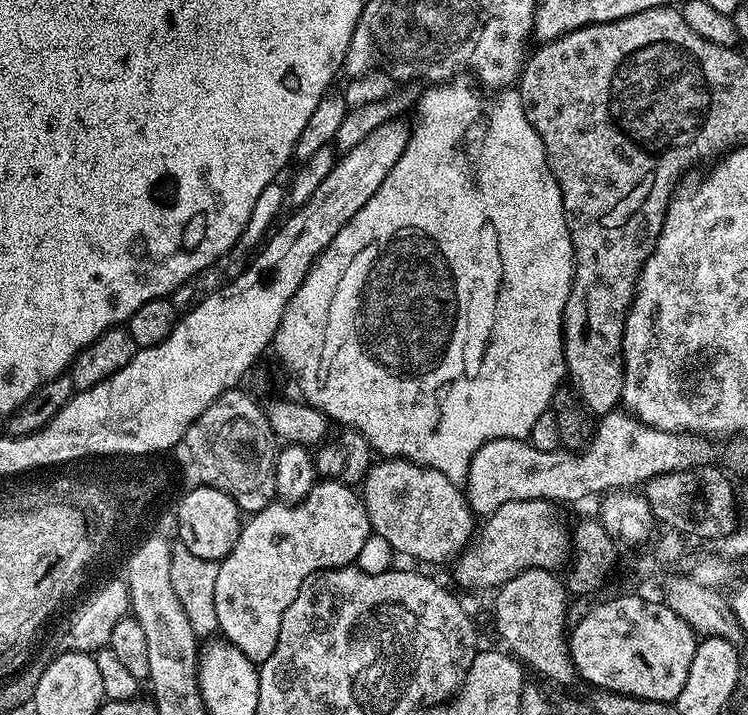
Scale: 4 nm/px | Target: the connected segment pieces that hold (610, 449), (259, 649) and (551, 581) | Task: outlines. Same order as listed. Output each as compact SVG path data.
M627 410L607 412L604 416L599 417L591 439L583 451L538 450L534 445L528 443L527 439L498 438L486 442L476 451L470 462L466 481L466 497L468 505L475 515L487 518L494 510L498 510L498 506L506 506L506 502L551 500L563 505L562 503L568 504L571 500L584 500L587 496L594 495L595 492L605 494L613 489L632 490L663 472L673 472L679 468L699 468L709 459L708 448L704 444L707 443L697 442L679 432L658 430L654 426L642 422Z
M335 478L315 483L304 500L296 503L273 502L261 512L253 512L240 529L240 537L230 554L219 561L218 582L214 582L214 610L218 618L218 632L233 644L253 664L259 666L278 646L278 630L282 614L298 598L302 582L325 568L346 568L355 565L359 552L373 530L364 508L361 493L355 487Z
M526 568L519 572L514 578L510 578L505 584L499 585L495 593L496 605L492 608L492 620L496 623L496 632L500 635L499 643L517 660L523 662L529 669L541 672L544 676L549 676L552 680L557 680L560 684L568 684L571 680L577 679L576 666L572 661L572 653L568 651L568 636L566 628L564 632L564 615L568 608L562 601L569 599L570 593L565 581L556 577L555 571L546 568Z

